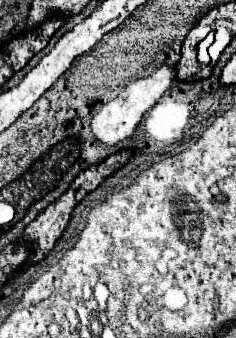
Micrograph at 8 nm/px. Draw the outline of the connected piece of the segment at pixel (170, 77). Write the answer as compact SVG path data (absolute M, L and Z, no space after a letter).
M160 63L148 77L136 79L132 83L128 83L116 99L108 101L92 119L92 133L98 141L102 141L104 145L116 145L118 141L130 137L136 131L136 125L140 123L142 115L164 95L164 91L170 89L172 81L176 79L176 67L168 65L168 63Z

